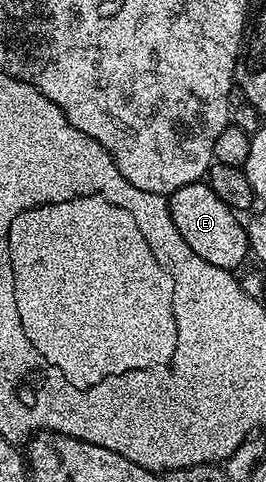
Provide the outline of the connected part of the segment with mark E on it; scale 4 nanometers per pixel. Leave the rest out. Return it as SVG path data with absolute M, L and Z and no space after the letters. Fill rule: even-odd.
M205 180L180 187L180 191L170 194L168 200L172 223L176 223L176 231L180 231L184 243L188 243L200 259L212 263L212 267L237 270L237 265L250 253L246 227L241 220L238 222L239 214L228 208Z

